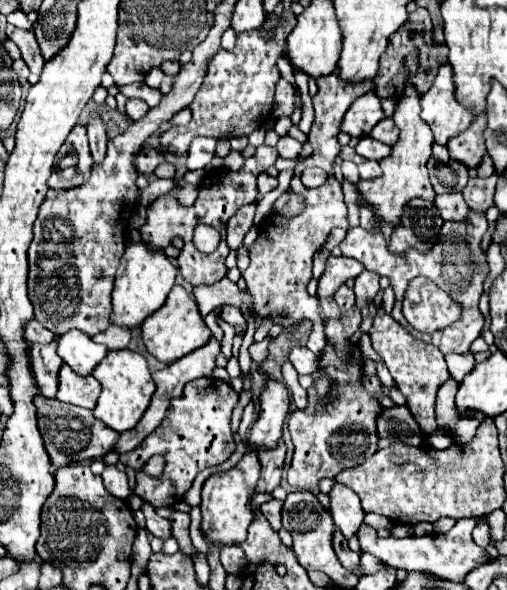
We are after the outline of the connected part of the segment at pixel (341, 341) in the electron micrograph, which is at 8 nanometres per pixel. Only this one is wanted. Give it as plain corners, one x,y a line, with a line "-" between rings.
345,284
339,286
333,294
339,308
343,308
341,318
325,320
325,334
327,334
327,346
319,358
319,368
313,374
313,378
329,378
333,386
339,390
339,396
329,402
325,396
325,402
319,404
315,388
309,390
309,406
305,410
293,410
289,416
289,430
295,444
295,454
291,468
287,472
287,482
293,488
305,488
313,492
322,506
330,511
330,501
327,495
319,492
318,483
321,478
335,478
337,472
345,468
353,468
363,464
367,458
371,458
377,452
377,434
375,434
375,418
381,414
381,406
375,398
371,398
359,384
361,370
363,370
363,358
359,346
347,344
347,338
355,334
355,330
361,324
361,314
353,310
355,294

